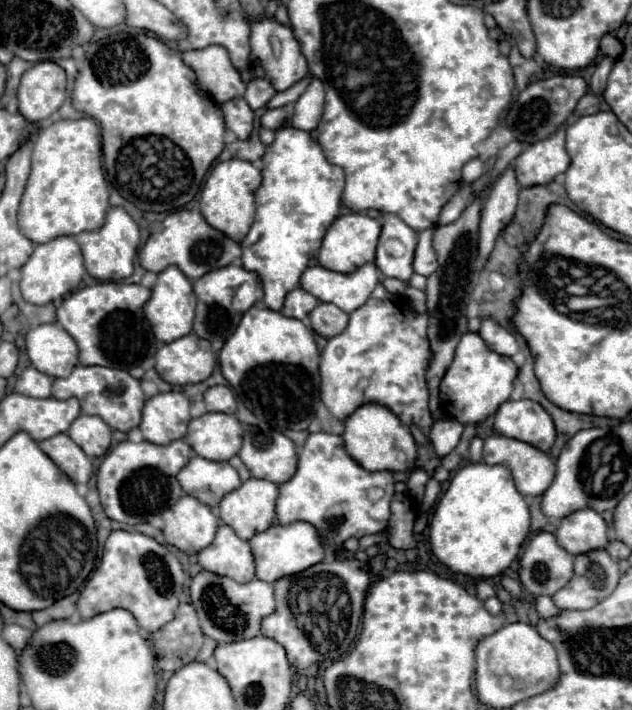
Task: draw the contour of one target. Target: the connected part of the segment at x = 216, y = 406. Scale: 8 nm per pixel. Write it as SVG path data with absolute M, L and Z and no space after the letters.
M213 386L205 392L205 406L207 412L223 412L223 414L235 414L237 402L233 396L233 390L229 386Z

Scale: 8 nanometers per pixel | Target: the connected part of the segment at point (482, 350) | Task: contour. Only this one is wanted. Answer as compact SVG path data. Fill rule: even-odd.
M465 332L455 350L455 358L447 368L439 386L443 412L459 420L461 424L483 422L487 416L495 414L495 410L503 402L509 400L517 372L519 370L511 358L489 350L485 340L477 332Z

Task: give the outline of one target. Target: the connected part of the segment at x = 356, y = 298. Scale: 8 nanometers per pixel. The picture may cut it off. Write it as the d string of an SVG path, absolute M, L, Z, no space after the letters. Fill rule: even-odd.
M363 262L353 274L339 274L323 266L311 266L301 276L301 288L321 302L331 302L343 312L353 312L367 302L379 282L375 264Z

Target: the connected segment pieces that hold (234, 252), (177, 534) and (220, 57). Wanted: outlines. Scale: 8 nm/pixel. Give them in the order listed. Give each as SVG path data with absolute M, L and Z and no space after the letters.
M181 210L169 214L163 220L161 230L153 232L145 246L139 250L139 264L145 270L159 274L159 270L165 270L167 266L179 266L179 270L183 270L183 274L187 274L191 280L201 278L211 270L223 268L237 258L241 258L241 246L211 228L199 210Z
M193 496L179 498L177 504L167 508L161 516L165 520L165 542L187 554L197 554L207 548L219 528L219 518L211 508L203 506Z
M207 46L201 50L183 52L183 62L197 74L199 90L211 96L219 106L231 98L243 98L247 82L231 64L223 46Z

